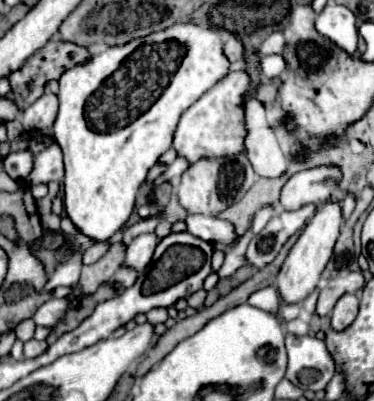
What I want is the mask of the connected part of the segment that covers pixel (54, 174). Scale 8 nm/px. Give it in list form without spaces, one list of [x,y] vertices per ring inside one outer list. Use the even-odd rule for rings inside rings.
[[[52,142],[48,148],[44,148],[34,158],[34,170],[26,178],[28,184],[40,184],[56,180],[60,182],[64,178],[64,156],[56,142]]]

